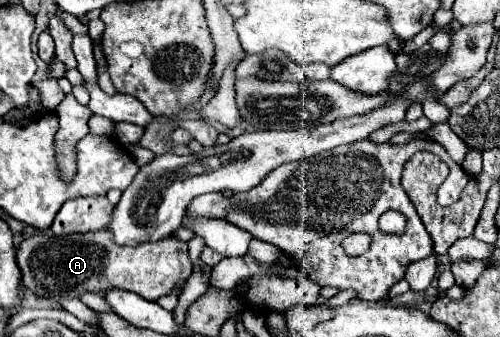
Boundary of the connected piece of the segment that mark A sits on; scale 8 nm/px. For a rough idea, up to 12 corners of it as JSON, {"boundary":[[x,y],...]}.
{"boundary":[[174,235],[22,241],[22,283],[54,301],[120,287],[156,301],[192,275]]}

